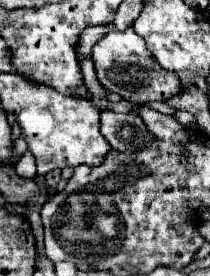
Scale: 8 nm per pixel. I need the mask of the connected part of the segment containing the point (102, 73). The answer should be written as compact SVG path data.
M133 27L125 31L111 29L103 39L93 45L93 61L97 69L99 83L111 91L119 93L123 99L143 105L147 101L165 101L179 91L179 79L175 73L163 71L147 53L143 37L139 37Z

